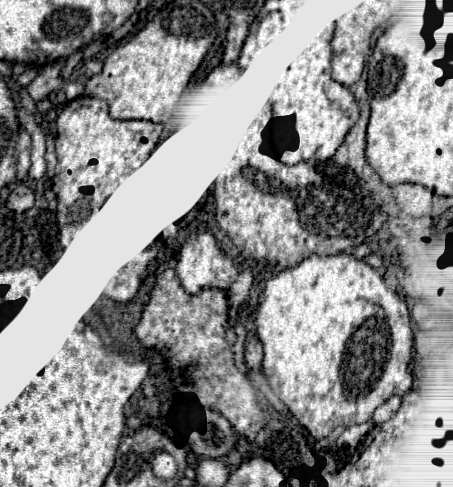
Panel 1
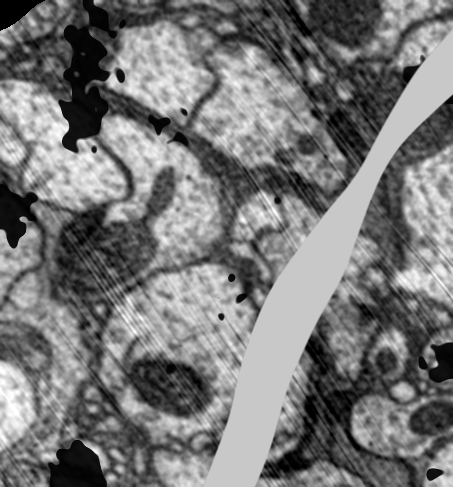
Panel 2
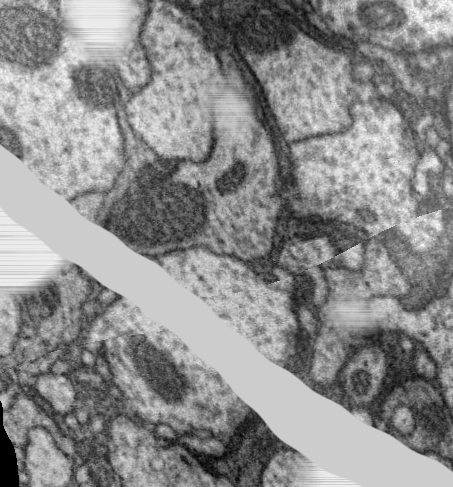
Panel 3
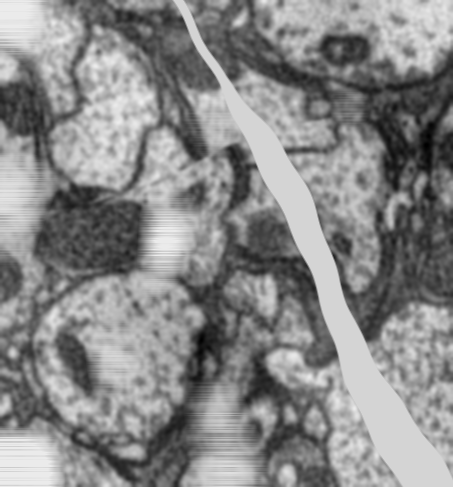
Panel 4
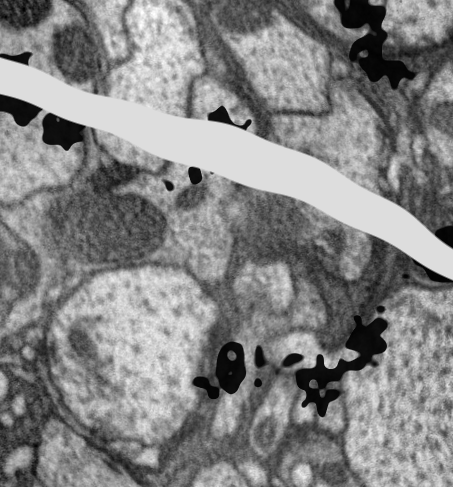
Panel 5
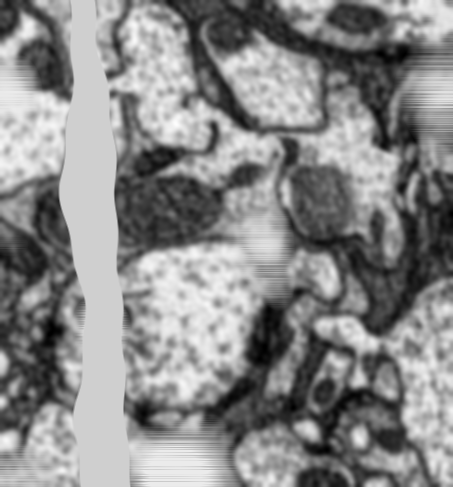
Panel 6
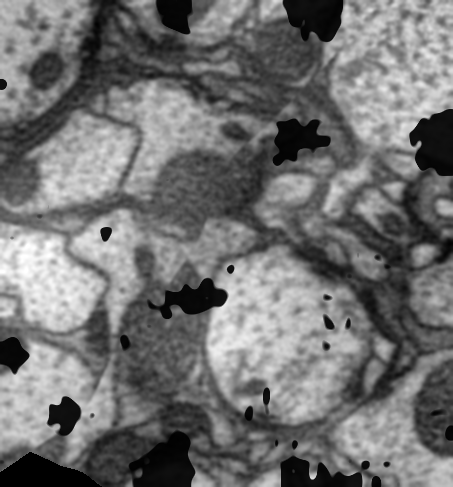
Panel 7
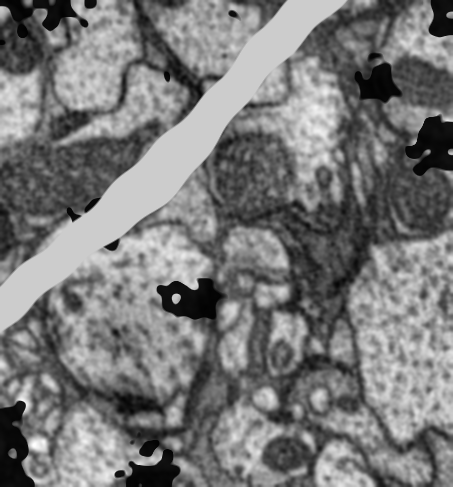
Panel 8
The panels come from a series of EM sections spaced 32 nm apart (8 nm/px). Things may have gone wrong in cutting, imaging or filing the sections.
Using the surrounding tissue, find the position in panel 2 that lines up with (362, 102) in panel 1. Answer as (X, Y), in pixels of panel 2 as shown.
(19, 187)

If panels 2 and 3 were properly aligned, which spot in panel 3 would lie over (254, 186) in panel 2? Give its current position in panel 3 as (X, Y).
(318, 226)

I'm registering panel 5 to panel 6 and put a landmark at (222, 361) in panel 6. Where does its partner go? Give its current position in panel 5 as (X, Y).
(173, 393)

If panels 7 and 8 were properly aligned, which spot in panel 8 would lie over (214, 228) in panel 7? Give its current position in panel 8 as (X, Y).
(204, 202)

